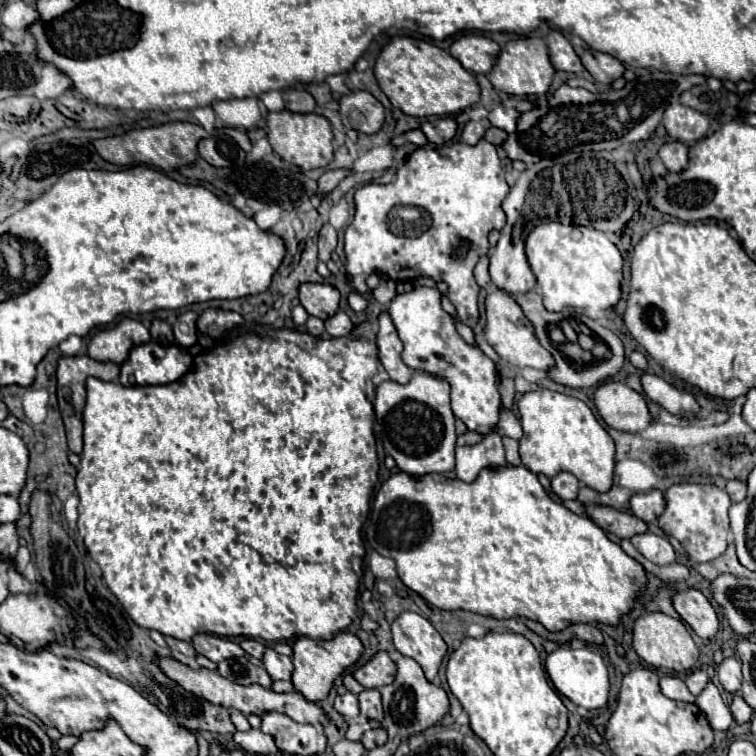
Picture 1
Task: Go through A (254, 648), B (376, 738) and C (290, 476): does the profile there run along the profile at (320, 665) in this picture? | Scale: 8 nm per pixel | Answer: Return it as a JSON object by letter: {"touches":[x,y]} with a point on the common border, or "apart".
{"A":"apart","B":"apart","C":{"touches":[321,639]}}

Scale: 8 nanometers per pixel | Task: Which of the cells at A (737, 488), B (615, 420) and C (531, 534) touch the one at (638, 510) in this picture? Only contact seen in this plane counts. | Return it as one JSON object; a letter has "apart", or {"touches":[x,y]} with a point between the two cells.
{"A":"apart","B":"apart","C":"apart"}

